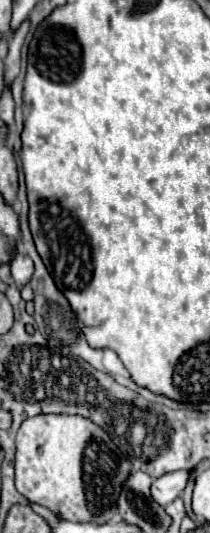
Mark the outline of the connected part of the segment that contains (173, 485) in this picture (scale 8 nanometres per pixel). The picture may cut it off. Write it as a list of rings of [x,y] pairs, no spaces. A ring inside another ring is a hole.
[[[178,470],[178,472],[170,472],[170,474],[156,478],[150,488],[152,498],[162,506],[170,504],[172,500],[176,500],[184,492],[190,474],[192,474],[192,470]]]

